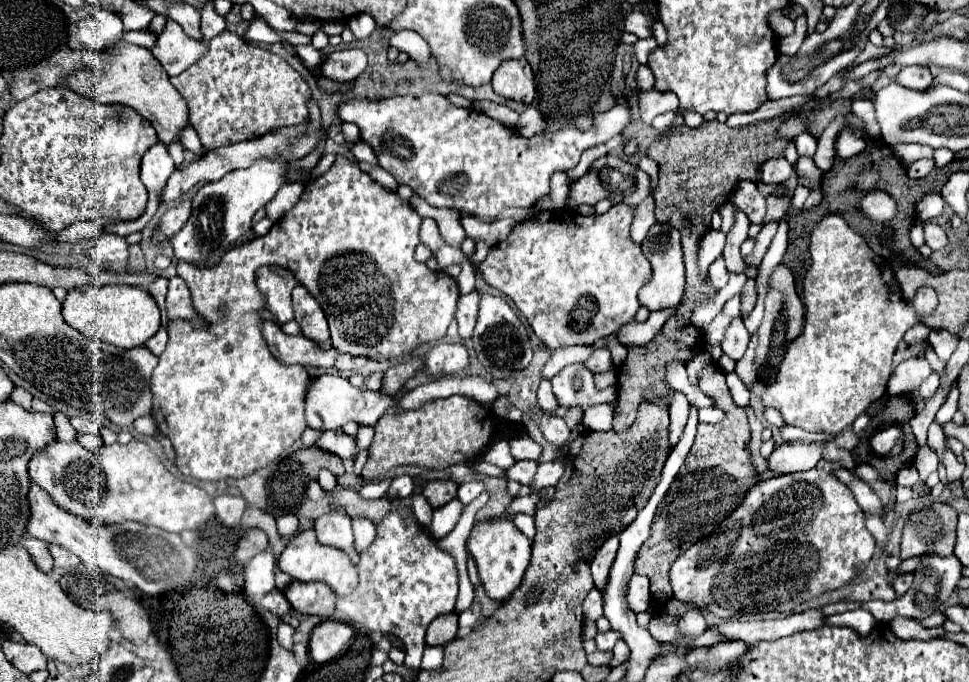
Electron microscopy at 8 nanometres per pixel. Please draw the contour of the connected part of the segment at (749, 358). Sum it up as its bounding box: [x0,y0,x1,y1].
[736,330,758,390]

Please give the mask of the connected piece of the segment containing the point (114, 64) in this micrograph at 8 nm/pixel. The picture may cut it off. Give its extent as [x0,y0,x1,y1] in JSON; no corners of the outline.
[66,46,190,144]

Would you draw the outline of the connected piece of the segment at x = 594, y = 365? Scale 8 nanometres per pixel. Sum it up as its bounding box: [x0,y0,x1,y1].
[584,348,614,374]

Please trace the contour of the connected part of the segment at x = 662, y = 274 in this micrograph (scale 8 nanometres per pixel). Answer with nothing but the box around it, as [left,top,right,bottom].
[640,224,684,310]

